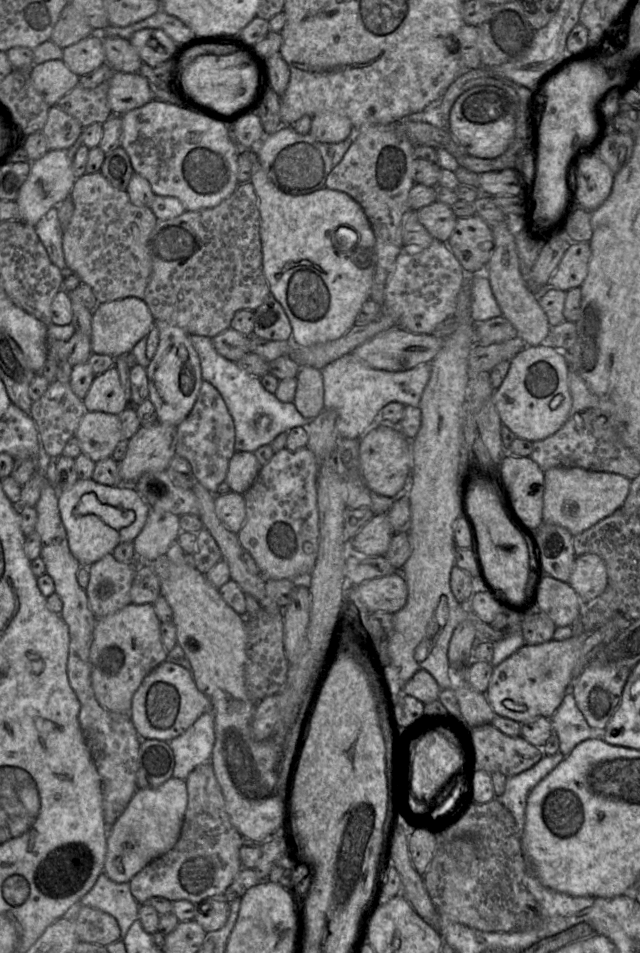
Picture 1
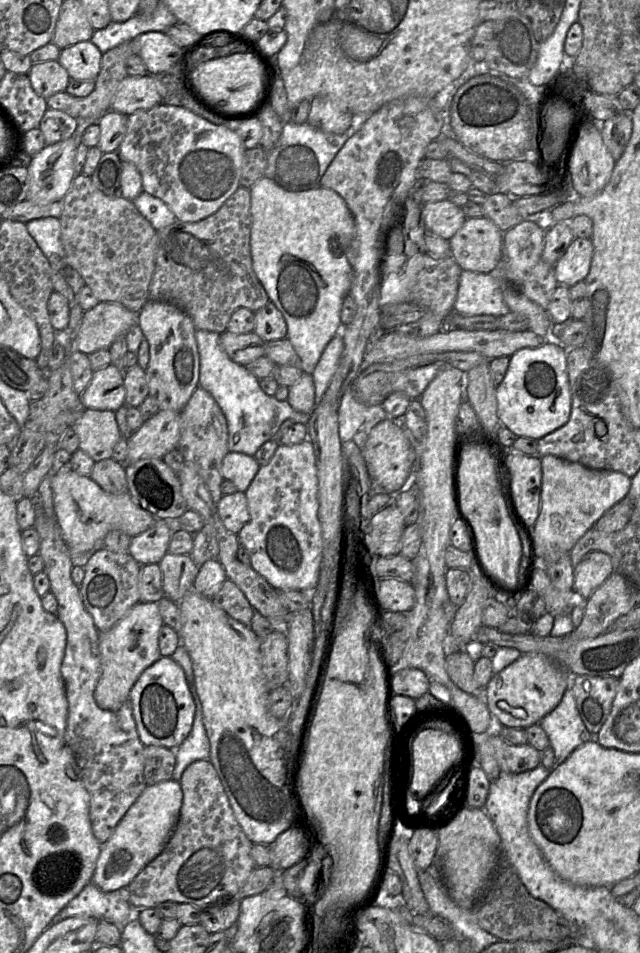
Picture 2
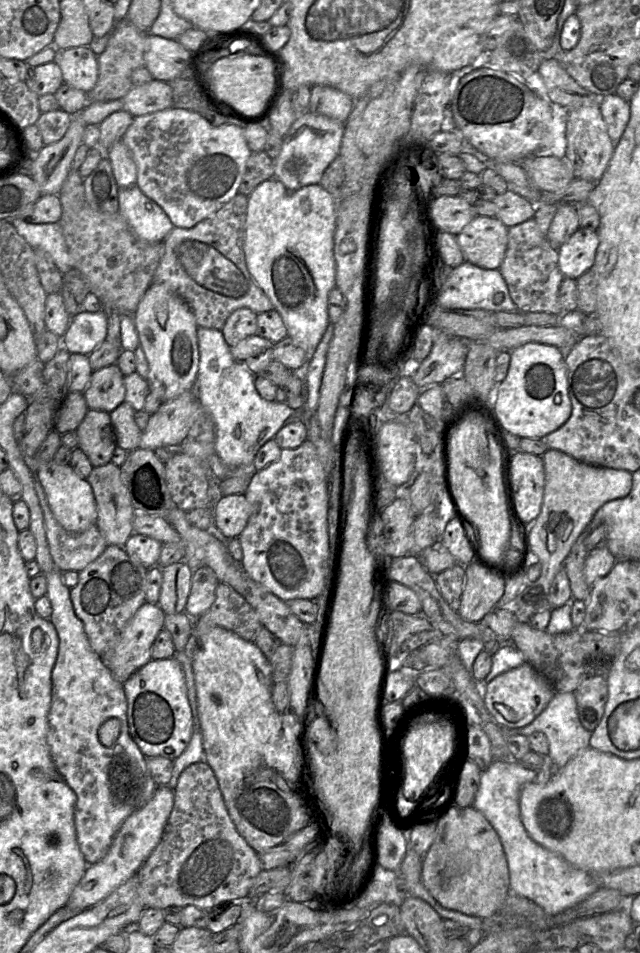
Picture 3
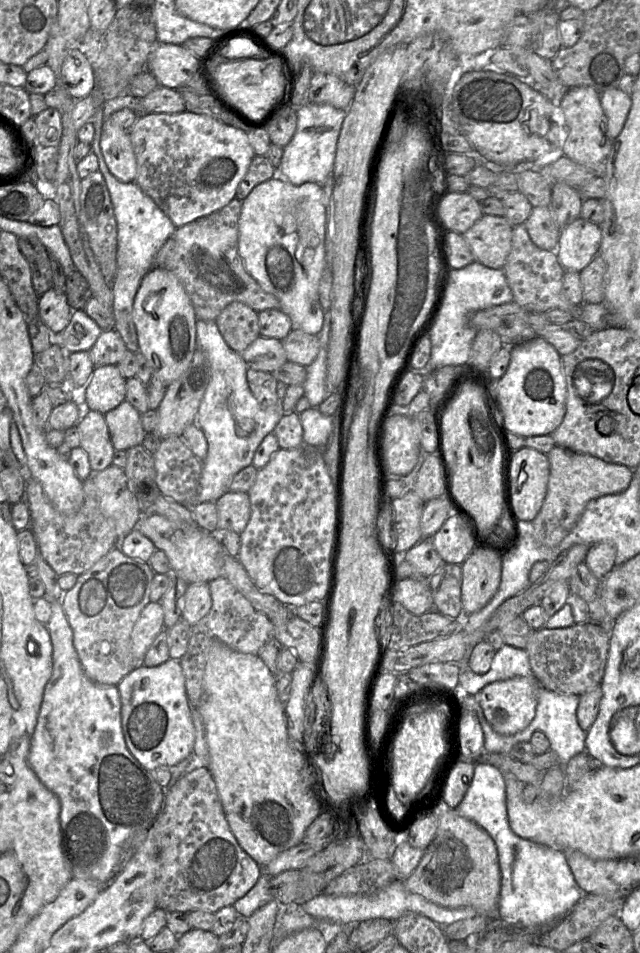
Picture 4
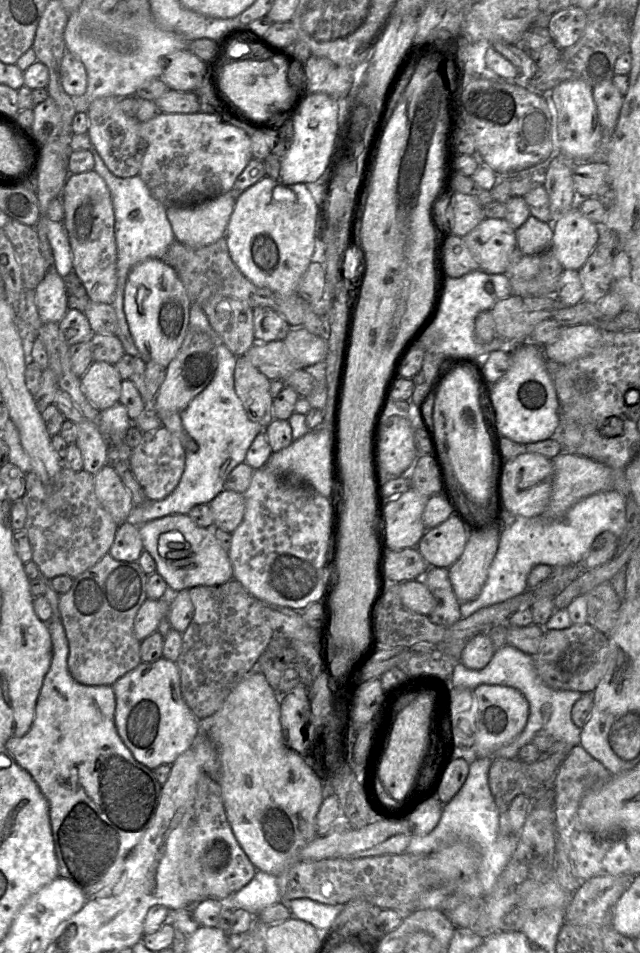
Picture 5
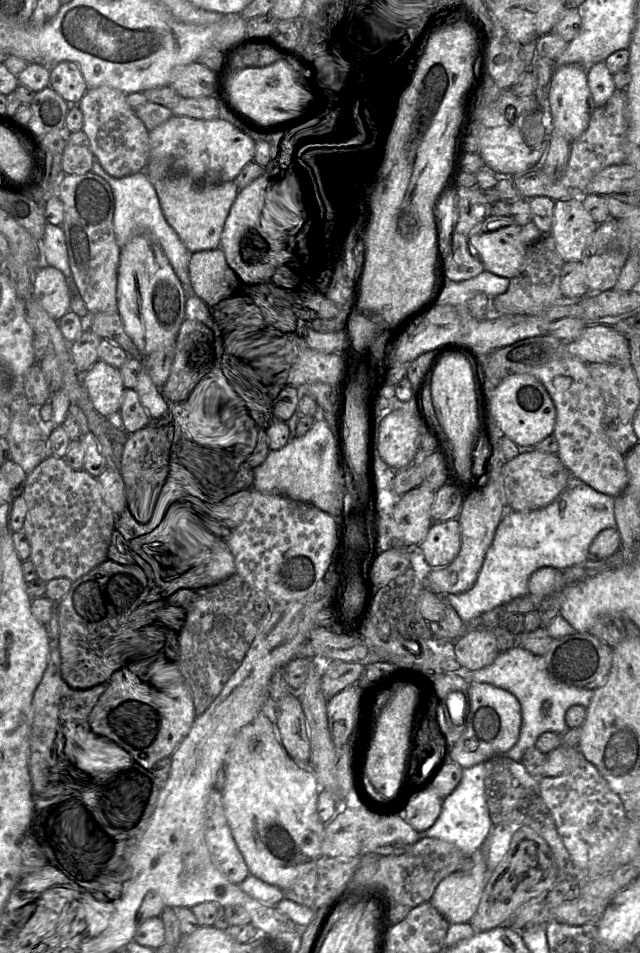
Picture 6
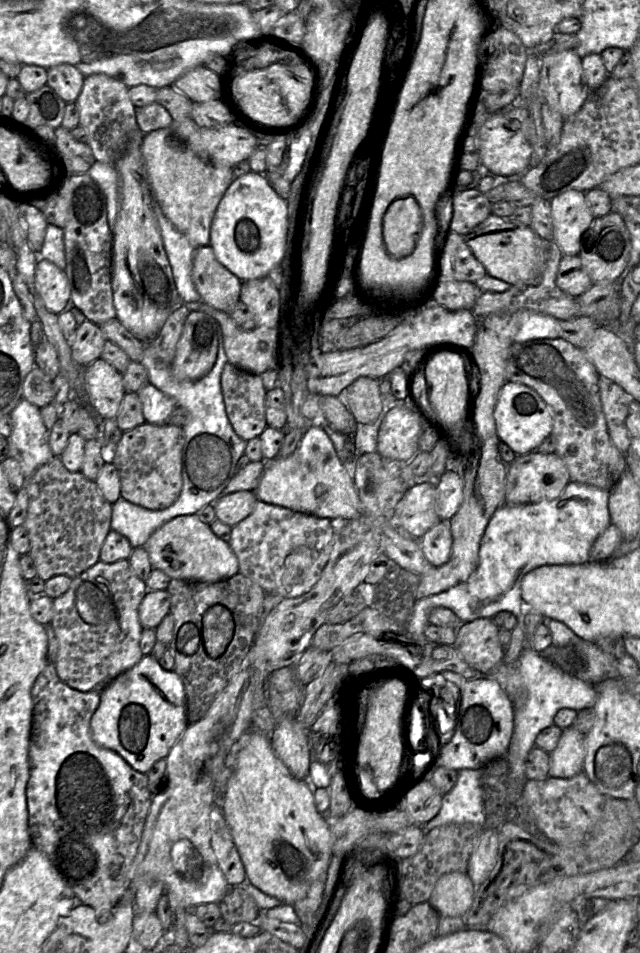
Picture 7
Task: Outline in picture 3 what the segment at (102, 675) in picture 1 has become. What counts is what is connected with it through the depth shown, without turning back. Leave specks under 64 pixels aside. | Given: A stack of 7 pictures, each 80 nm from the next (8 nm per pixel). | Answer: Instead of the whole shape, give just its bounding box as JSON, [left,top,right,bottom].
[102,603,164,684]

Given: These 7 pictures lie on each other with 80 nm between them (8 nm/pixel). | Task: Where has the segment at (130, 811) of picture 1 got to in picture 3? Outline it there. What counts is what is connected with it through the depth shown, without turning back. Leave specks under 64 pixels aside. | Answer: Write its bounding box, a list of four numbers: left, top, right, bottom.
[65,785,174,910]

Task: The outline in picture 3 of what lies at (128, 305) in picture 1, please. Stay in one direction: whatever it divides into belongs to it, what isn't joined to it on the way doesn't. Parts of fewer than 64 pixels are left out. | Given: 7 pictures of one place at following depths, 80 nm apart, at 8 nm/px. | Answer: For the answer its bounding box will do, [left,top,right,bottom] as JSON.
[62,311,108,355]

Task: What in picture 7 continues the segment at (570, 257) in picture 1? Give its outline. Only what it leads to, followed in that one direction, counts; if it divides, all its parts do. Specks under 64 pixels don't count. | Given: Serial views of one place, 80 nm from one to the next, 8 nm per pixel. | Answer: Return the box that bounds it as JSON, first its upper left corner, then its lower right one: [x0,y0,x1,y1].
[550,190,594,255]

